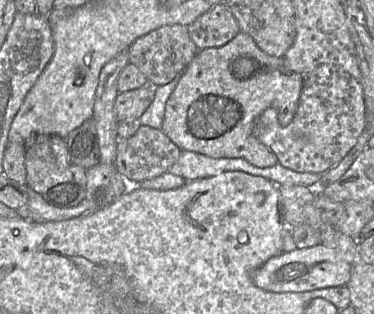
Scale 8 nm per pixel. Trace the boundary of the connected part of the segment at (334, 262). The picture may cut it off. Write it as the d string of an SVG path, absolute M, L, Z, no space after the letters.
M321 244L297 248L270 258L252 273L252 281L268 292L306 292L315 289L346 286L351 276L351 265L338 251Z

